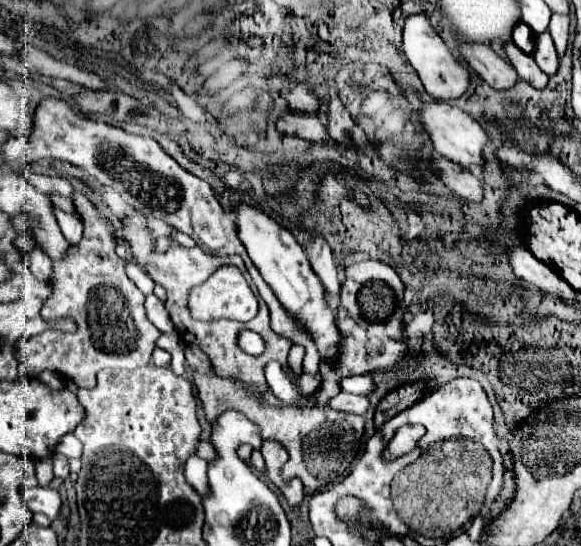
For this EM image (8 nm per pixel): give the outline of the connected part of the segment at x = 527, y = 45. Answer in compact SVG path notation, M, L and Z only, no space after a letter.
M518 22L516 28L512 30L512 40L520 50L524 50L526 54L532 54L534 42L536 42L536 34L532 32L532 28L528 28L528 24Z

